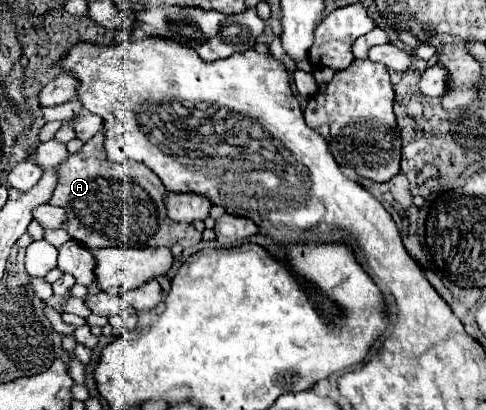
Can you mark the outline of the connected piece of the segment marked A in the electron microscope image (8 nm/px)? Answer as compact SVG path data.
M102 132L90 138L80 152L70 154L66 160L62 160L56 172L58 184L48 204L68 210L62 228L70 234L72 240L90 250L108 246L172 248L174 244L184 246L186 238L190 248L202 240L202 234L196 232L190 224L172 222L166 216L166 208L162 202L166 190L160 178L150 168L138 162L122 162L118 164L118 168L114 168L114 164L106 160Z

